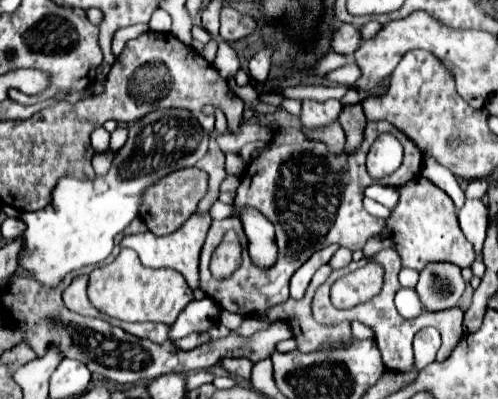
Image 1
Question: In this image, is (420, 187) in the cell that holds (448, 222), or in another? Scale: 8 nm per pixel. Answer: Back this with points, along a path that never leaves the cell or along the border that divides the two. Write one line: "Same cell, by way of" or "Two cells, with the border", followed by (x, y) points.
Same cell, by way of (437, 201)

